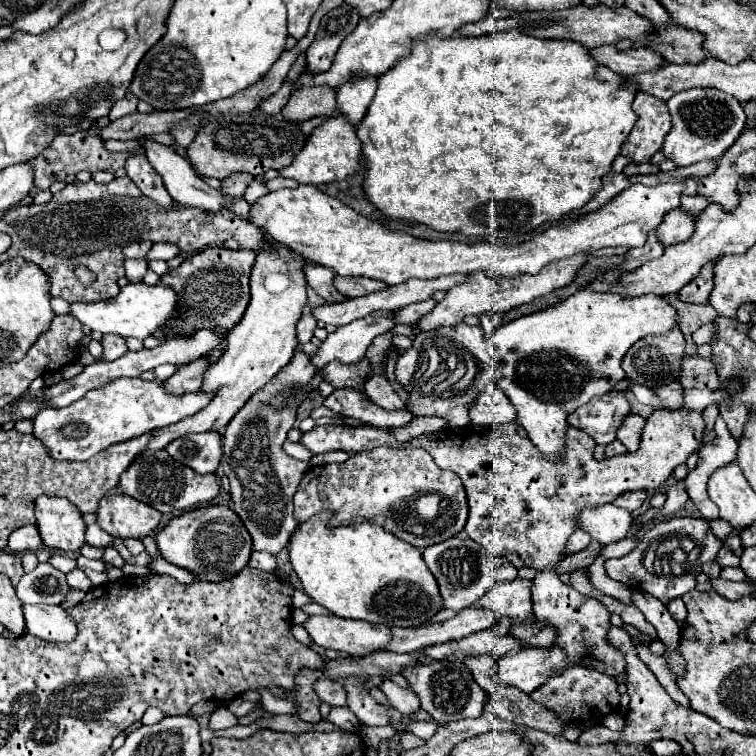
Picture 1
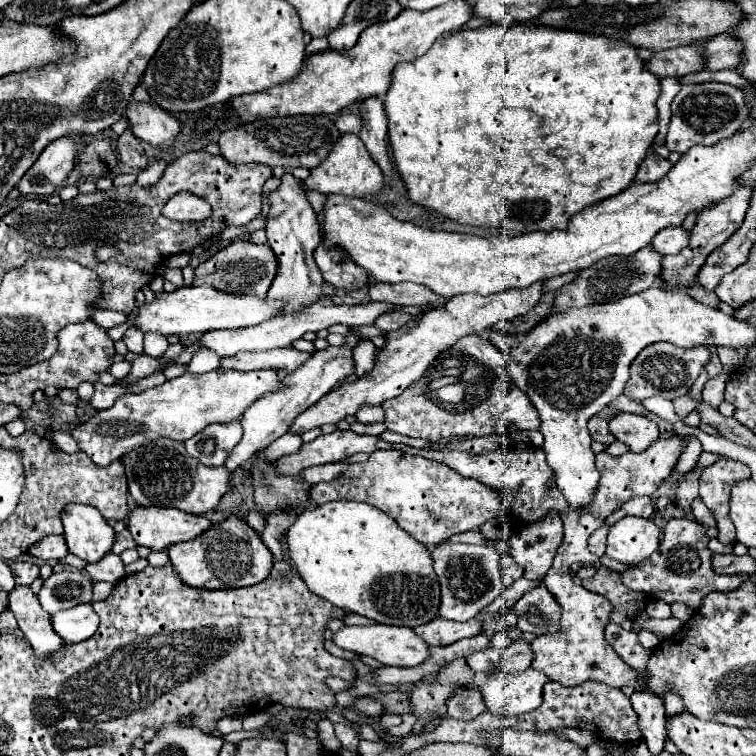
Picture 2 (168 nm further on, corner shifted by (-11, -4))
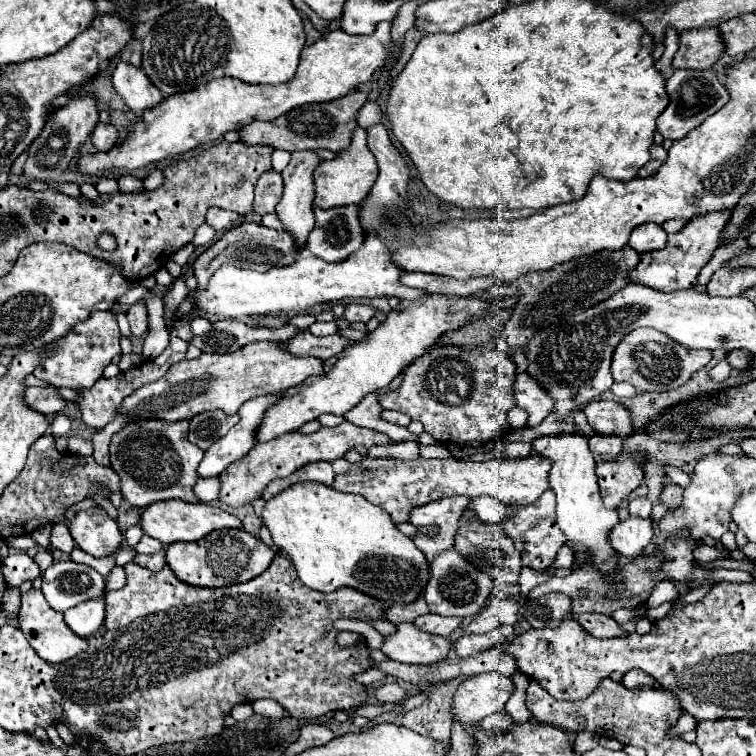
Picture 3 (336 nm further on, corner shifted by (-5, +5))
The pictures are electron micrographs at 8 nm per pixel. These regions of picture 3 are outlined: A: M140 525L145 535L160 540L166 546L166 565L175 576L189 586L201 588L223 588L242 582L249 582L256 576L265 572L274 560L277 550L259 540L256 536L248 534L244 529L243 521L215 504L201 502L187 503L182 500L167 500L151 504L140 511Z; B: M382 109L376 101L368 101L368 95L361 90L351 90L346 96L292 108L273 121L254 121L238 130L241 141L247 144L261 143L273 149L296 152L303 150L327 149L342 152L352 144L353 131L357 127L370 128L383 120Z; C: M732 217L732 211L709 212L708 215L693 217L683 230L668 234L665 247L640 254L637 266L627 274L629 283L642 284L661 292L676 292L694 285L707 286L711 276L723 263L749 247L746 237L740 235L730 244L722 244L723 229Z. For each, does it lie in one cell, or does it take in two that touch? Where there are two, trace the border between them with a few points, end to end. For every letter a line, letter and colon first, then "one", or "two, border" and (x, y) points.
A: two, border (243, 529), (224, 528), (214, 530), (195, 542), (173, 542), (166, 547)
B: two, border (368, 101), (356, 113), (358, 126)
C: two, border (720, 242), (714, 249), (711, 257), (698, 272), (696, 283)

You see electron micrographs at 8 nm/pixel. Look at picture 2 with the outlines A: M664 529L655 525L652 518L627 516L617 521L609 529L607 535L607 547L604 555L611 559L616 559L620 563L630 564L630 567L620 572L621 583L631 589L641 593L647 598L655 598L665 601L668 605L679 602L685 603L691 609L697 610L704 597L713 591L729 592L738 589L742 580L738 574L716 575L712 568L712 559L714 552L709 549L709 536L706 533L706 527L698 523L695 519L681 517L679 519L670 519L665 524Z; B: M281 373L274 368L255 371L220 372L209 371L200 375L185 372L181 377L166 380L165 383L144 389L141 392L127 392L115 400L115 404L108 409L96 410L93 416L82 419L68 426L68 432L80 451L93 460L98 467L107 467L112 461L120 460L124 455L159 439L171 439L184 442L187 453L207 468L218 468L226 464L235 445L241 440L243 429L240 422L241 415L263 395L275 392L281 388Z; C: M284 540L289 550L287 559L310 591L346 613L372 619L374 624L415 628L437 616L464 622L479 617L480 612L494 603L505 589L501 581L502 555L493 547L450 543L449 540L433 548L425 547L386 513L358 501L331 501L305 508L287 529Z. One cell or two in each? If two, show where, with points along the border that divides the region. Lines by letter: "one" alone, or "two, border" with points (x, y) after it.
A: two, border (662, 529), (656, 548), (646, 558), (630, 564)
B: two, border (239, 420), (235, 419), (226, 423), (211, 423), (189, 439), (183, 441)
C: two, border (428, 548), (440, 589), (439, 615)

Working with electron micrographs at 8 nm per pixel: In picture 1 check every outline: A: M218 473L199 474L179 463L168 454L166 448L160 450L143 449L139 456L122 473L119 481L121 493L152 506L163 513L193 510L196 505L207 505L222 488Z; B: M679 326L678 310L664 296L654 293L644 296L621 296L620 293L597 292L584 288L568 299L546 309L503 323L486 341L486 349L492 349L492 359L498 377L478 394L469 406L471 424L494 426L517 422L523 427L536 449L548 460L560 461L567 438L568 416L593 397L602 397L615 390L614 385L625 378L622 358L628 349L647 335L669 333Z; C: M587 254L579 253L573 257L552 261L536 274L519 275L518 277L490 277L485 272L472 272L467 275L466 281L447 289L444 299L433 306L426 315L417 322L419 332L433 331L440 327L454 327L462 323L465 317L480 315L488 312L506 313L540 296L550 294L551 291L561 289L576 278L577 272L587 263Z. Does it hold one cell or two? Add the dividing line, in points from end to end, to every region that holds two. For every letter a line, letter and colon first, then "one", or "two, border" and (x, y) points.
A: one
B: two, border (496, 382), (515, 409), (517, 421)
C: one

